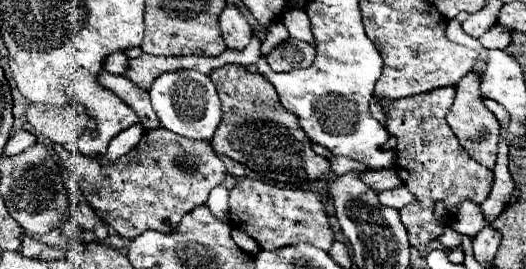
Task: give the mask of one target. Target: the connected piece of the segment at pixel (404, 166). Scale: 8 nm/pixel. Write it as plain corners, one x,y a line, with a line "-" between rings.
444,86
444,88
436,88
428,94
418,94
418,96
408,96
404,100
394,100
388,102
386,114
388,114
388,132
392,136
398,138
398,164
396,164
396,172
402,178
402,182
406,184
406,188
420,200
418,204
412,204
408,208
400,210
400,218
402,224
406,226
408,234
410,234
410,246
416,248
418,252
426,250
426,244
432,242
436,236
440,236
444,232
444,226
438,224
432,216
434,216
434,202
436,200
446,200
448,206
448,214
454,216
458,210
458,204
466,198
474,200
476,204
482,204
494,184
494,172
478,166
474,160
470,160
470,156
466,154
466,150
460,146
460,142
456,140
454,132
450,130
448,122
446,122
446,112
452,106
454,100
454,86

